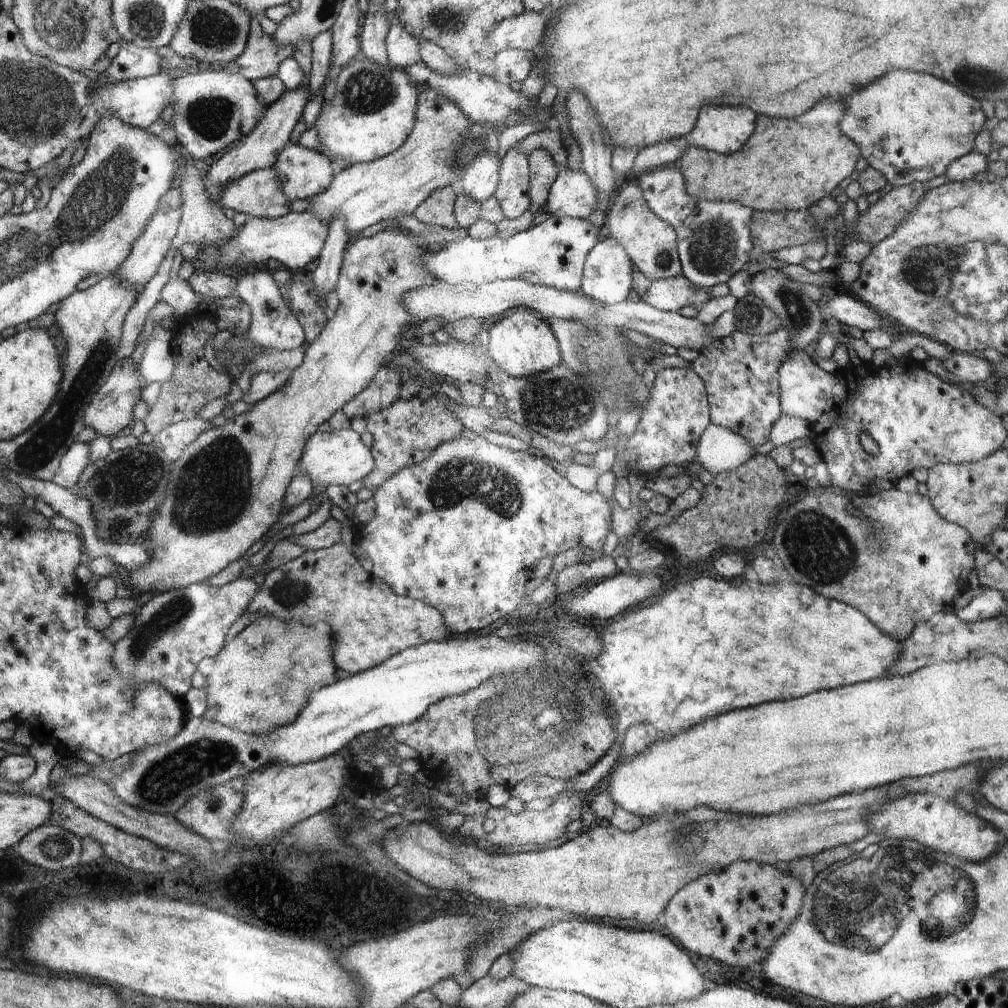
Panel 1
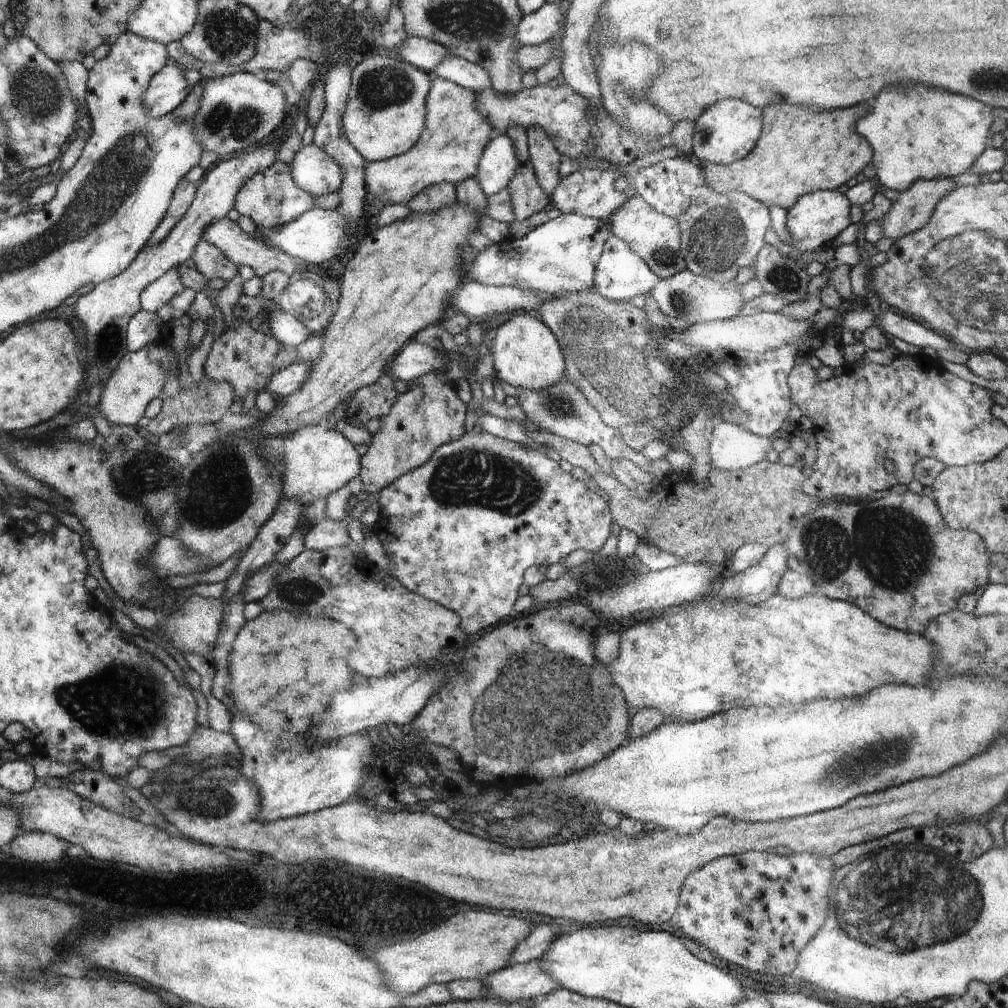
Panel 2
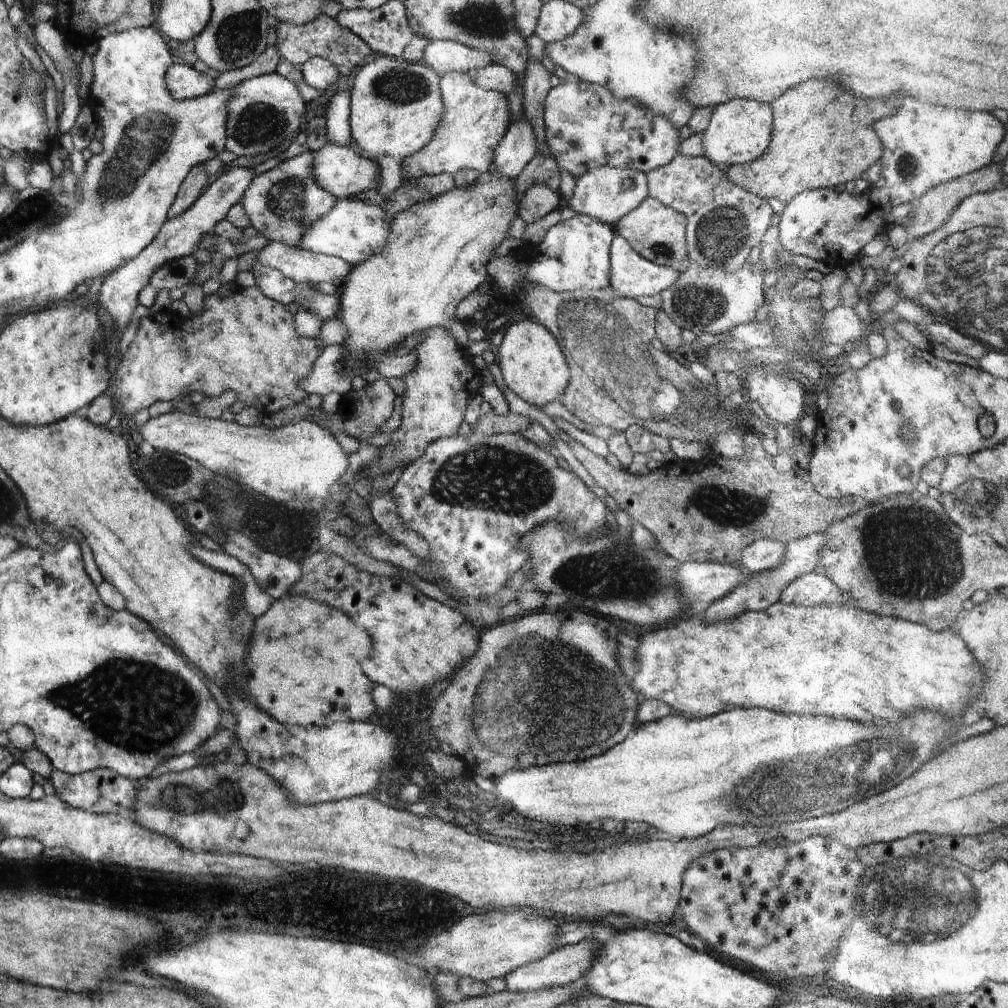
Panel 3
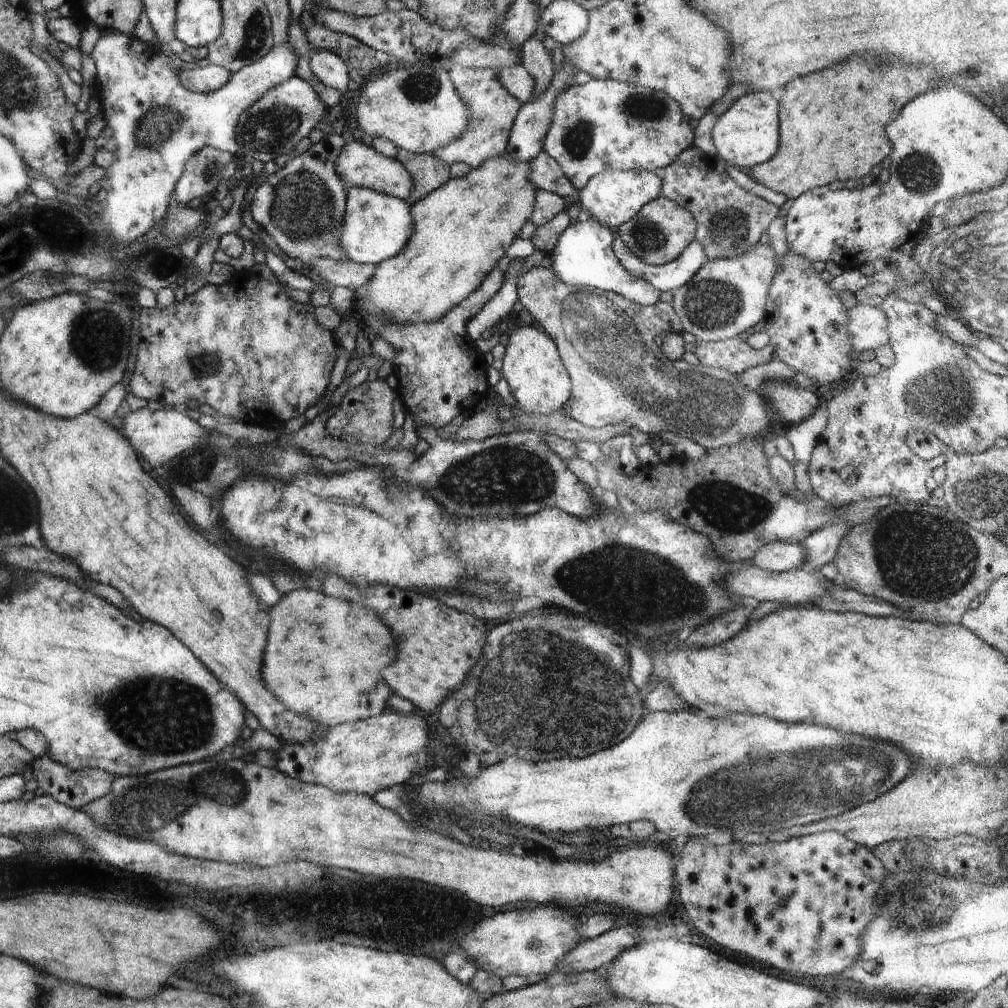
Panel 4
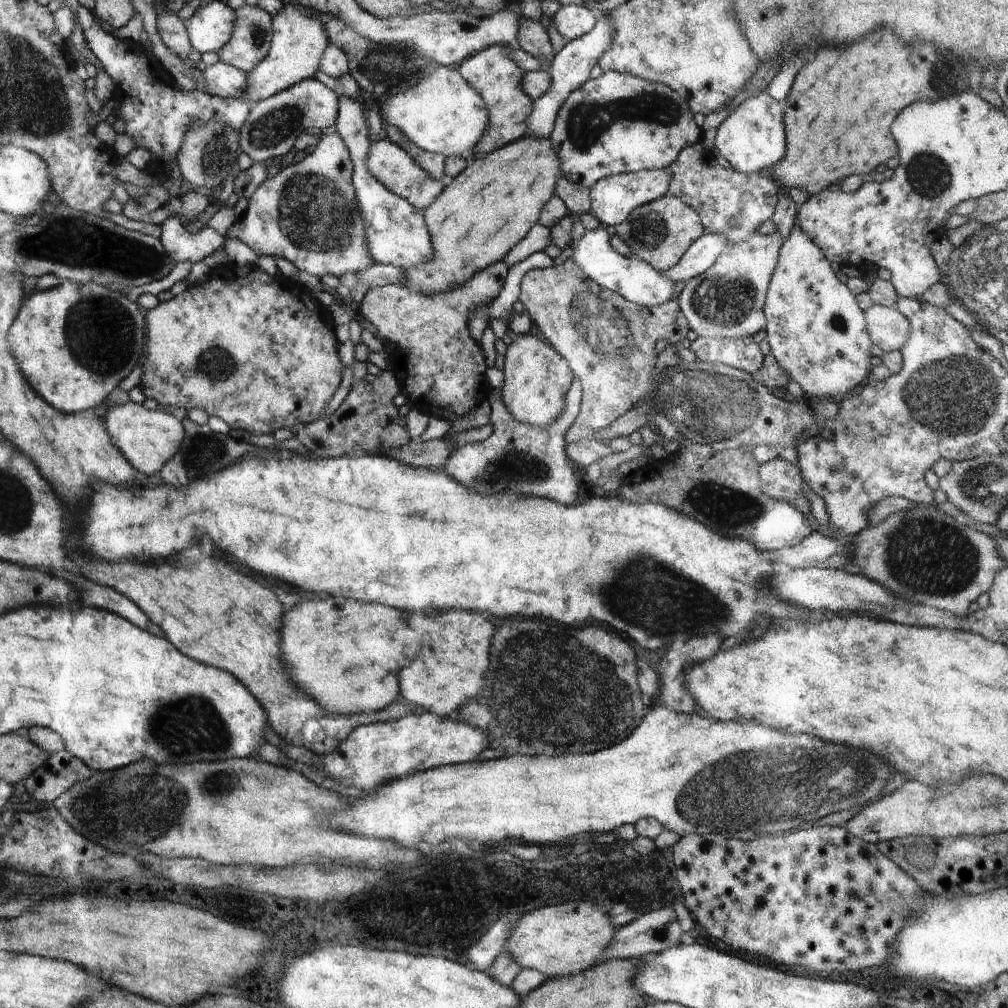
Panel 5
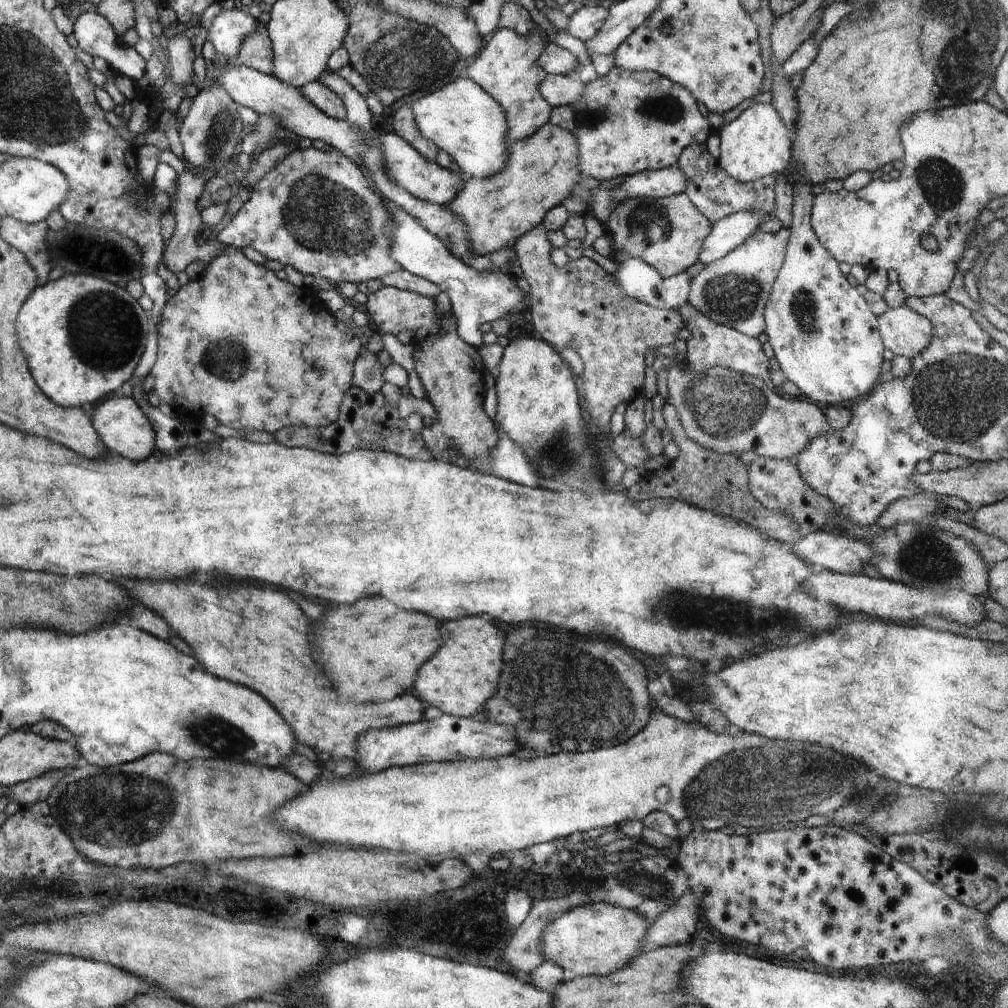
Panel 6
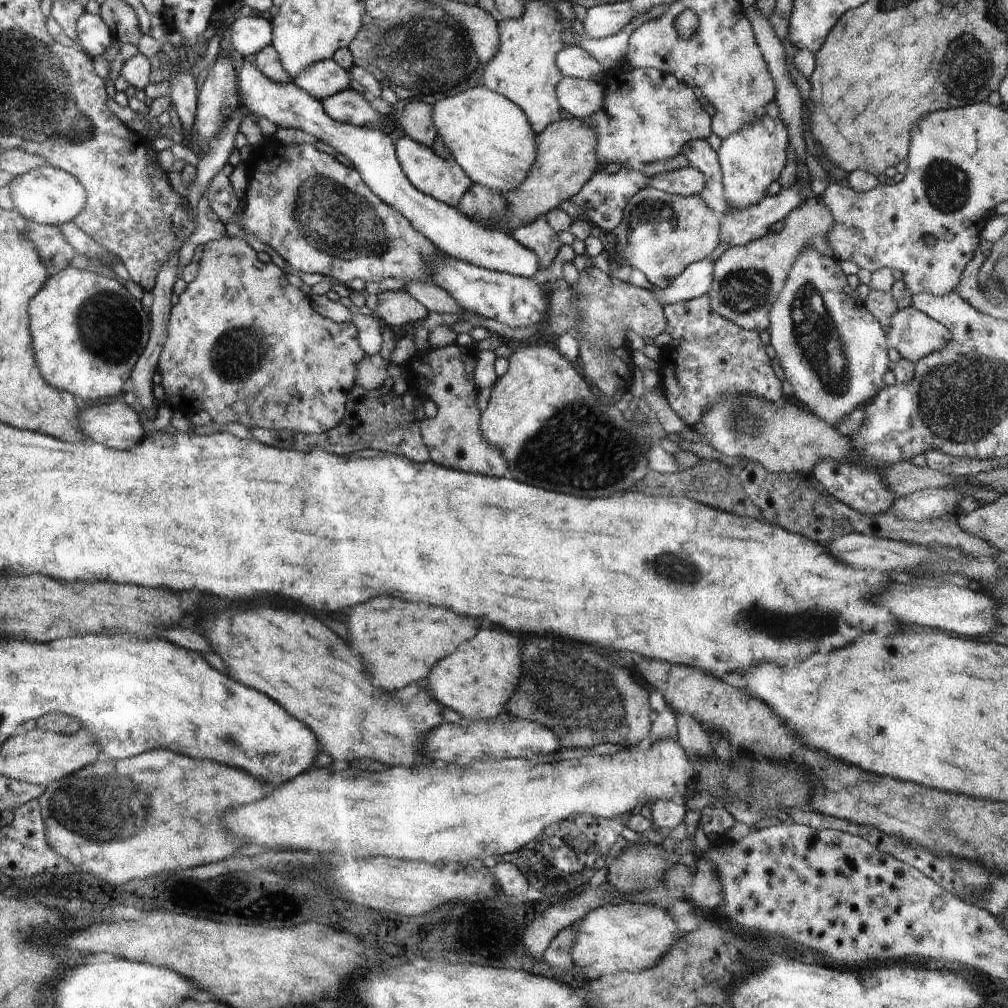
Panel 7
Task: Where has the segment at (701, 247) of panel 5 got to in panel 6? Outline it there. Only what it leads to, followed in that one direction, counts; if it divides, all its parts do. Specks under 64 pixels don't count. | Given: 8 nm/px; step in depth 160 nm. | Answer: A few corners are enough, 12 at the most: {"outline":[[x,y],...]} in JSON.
{"outline":[[738,212],[720,220],[704,240],[704,266],[739,248],[766,212]]}

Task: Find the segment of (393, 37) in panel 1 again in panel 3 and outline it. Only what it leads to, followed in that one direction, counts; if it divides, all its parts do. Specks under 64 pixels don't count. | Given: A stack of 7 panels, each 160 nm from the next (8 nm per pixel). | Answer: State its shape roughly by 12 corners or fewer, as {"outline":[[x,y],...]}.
{"outline":[[432,39],[422,63],[442,78],[477,73],[492,64],[489,52]]}

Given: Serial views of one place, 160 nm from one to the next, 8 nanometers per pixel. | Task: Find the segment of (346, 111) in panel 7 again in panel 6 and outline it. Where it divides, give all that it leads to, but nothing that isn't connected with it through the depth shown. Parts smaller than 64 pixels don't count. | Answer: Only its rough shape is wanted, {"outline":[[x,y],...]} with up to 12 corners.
{"outline":[[319,81],[300,92],[322,113],[347,119],[342,98]]}

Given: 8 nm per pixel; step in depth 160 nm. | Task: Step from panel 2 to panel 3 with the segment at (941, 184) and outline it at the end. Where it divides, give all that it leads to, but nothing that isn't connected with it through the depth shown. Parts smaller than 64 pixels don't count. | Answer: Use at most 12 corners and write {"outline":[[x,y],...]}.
{"outline":[[1003,161],[929,190],[915,203],[910,237],[948,222],[965,198],[1002,184]]}

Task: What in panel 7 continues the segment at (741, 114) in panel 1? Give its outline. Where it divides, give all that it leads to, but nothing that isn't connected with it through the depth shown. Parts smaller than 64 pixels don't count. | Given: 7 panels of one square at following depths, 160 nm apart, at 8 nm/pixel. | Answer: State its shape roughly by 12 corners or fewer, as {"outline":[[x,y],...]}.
{"outline":[[770,113],[722,141],[728,212],[768,197],[786,166]]}

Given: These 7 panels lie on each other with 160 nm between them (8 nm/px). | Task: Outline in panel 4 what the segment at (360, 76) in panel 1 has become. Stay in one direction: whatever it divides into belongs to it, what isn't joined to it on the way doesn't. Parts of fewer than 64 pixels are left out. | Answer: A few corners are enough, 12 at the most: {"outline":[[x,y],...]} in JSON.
{"outline":[[444,63],[394,65],[358,102],[359,137],[432,155],[467,131]]}

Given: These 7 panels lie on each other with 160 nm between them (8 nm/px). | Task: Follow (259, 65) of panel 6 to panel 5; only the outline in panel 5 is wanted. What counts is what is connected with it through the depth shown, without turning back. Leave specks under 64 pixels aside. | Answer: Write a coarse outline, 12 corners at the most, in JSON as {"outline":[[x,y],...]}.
{"outline":[[235,10],[219,60],[249,73],[270,54],[273,16]]}

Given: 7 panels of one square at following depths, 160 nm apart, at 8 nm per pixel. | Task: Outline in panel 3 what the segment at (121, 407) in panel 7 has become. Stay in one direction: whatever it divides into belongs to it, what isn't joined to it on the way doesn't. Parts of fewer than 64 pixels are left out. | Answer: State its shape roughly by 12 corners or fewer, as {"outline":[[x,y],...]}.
{"outline":[[174,409],[140,427],[296,511],[320,510],[348,461],[307,420],[270,429]]}

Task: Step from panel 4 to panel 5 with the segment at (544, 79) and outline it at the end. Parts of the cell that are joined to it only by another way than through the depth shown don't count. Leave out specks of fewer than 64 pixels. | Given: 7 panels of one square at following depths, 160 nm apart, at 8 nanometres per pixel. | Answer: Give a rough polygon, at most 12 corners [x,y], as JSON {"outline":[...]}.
{"outline":[[519,18],[515,44],[546,60],[555,54],[540,22]]}

